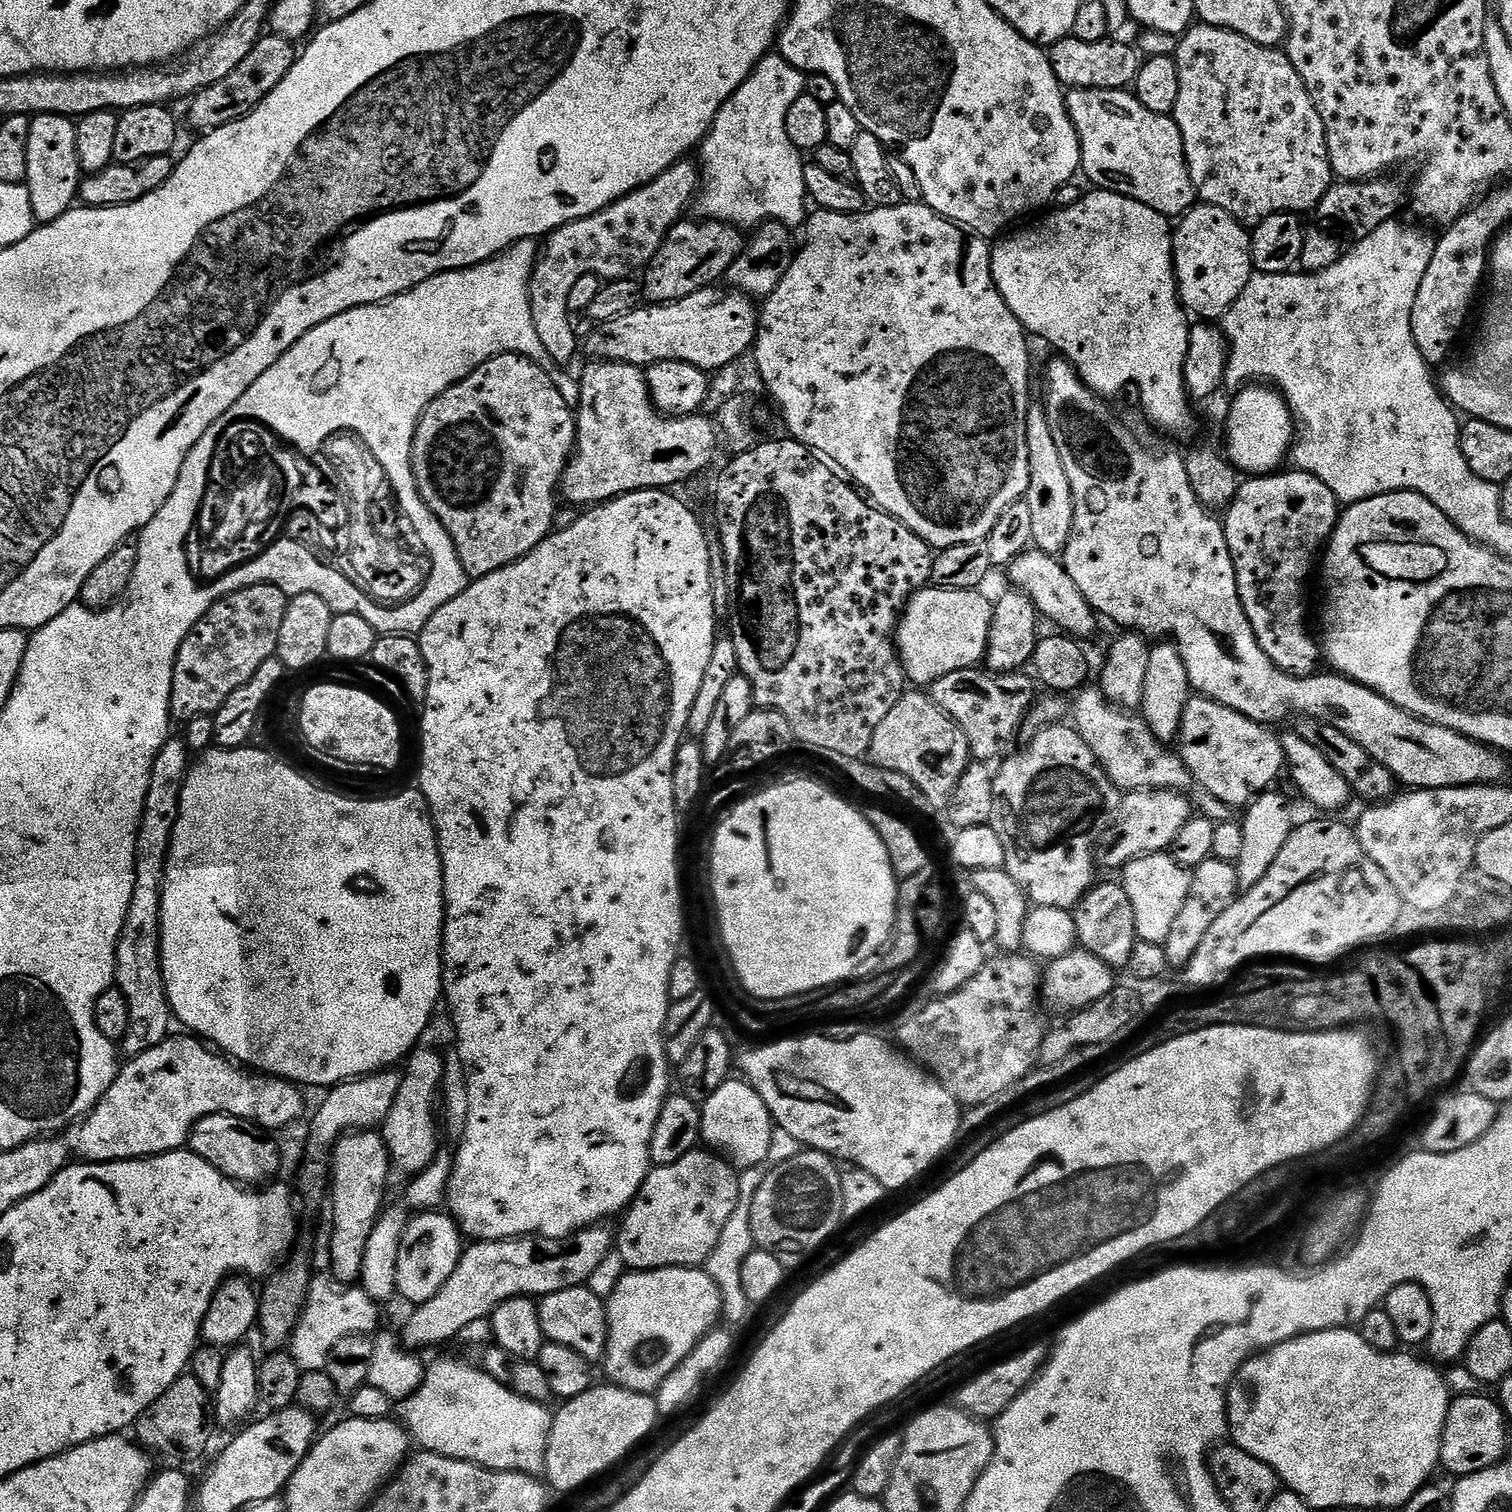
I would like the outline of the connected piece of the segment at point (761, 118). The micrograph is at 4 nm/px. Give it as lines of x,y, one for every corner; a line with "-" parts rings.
769,54
756,63
750,78
721,106
699,153
702,187
698,205
707,219
723,220
741,230
752,230
765,222
787,224
796,230
807,221
806,160
786,134
786,114
805,92
805,73
784,56

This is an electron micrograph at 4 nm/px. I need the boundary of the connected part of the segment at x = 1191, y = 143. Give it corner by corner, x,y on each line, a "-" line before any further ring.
1203,22
1193,23
1192,27
1179,37
1179,44
1174,55
1178,66
1178,102
1174,106
1171,115
1174,117
1178,130
1184,139
1184,157
1188,160
1188,173
1192,184
1196,188
1196,195
1205,204
1213,204
1222,210
1226,210
1245,226
1255,226
1261,220
1270,218
1274,214
1291,212
1293,214
1308,214
1318,207
1328,189
1333,187
1334,173
1332,163
1328,157
1328,143
1326,142
1326,130
1298,70
1289,64
1287,55
1275,47
1250,42
1237,32
1231,32
1218,26
1210,26

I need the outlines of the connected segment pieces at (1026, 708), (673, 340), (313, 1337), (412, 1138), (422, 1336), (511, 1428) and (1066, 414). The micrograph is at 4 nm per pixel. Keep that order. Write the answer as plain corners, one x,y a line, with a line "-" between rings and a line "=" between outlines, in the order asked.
977,666
954,670
954,674
938,678
930,685
930,695
932,701
966,733
971,755
992,762
995,756
1003,757
1013,747
1011,744
1016,735
1021,735
1024,718
1031,712
1038,696
1036,688
1037,681
1027,671
1000,673
=
716,286
703,288
681,300
641,306
605,324
596,324
587,333
588,341
585,344
583,341
583,355
585,352
586,355
592,356
588,358
596,362
632,364
641,370
663,360
677,360
690,366
698,366
706,373
715,373
720,368
735,363
755,345
758,327
758,304
753,297
745,296
739,290
728,290
728,293
724,293
718,289
=
331,1273
315,1275
308,1288
304,1309
288,1343
288,1350
301,1371
323,1371
329,1364
333,1348
344,1337
371,1335
380,1322
381,1305
370,1298
363,1288
342,1283
=
424,1047
413,1048
403,1061
398,1098
394,1098
394,1106
390,1106
390,1114
386,1114
382,1125
382,1135
392,1153
393,1165
407,1174
426,1170
442,1148
436,1137
436,1104
438,1108
438,1097
444,1082
445,1057
440,1056
436,1048
=
608,1226
582,1228
563,1238
545,1238
543,1236
518,1236
515,1240
481,1240
472,1242
461,1251
460,1265
446,1278
442,1290
434,1294
426,1303
419,1305
416,1312
402,1329
402,1340
409,1349
428,1348
431,1344
444,1344
455,1338
459,1332
468,1332
474,1322
488,1320
492,1311
502,1302
515,1296
543,1298
558,1290
579,1288
589,1283
588,1279
604,1264
604,1259
614,1252
613,1229
=
464,1360
431,1363
419,1390
413,1396
399,1401
399,1419
406,1425
411,1439
415,1443
417,1440
419,1447
425,1452
437,1452
499,1472
521,1472
527,1476
539,1477
546,1469
548,1435
552,1429
553,1413
547,1412
543,1403
520,1396
507,1383
484,1372
475,1363
472,1364
467,1364
=
1055,358
1048,364
1048,428
1052,432
1054,442
1058,445
1058,454
1062,454
1062,466
1066,466
1066,478
1070,478
1070,490
1074,498
1074,526
1068,539
1068,545
1062,553
1062,563
1066,574
1074,578
1074,586
1082,590
1082,598
1091,606
1092,611
1104,616
1108,620
1113,620
1116,624
1121,624
1121,629
1131,630
1140,633
1145,638
1167,638
1175,644
1177,650
1182,654
1182,662
1188,671
1188,682
1193,693
1209,700
1217,700
1222,706
1242,714
1246,718
1255,720
1258,724
1265,726
1276,726
1279,720
1284,720
1288,716
1288,708
1293,708
1296,712
1301,712
1301,717
1309,720
1321,720
1324,724
1334,726
1342,730
1358,746
1362,746
1367,752
1378,761
1385,764
1397,779
1409,789
1417,788
1461,788
1467,784
1494,784
1505,779
1508,772
1508,764
1499,751
1493,750
1489,745
1479,744
1477,740
1472,740
1469,736
1464,736
1460,732
1450,730
1441,724
1431,724
1428,720
1422,720
1419,716
1411,716
1404,709
1394,706
1385,696
1380,696
1373,688
1367,688
1361,684
1355,684
1352,680
1347,680
1345,676
1339,674
1313,674
1307,678
1297,678
1289,676
1287,672
1277,668
1270,657
1262,650
1250,622
1246,618
1246,610
1240,601
1238,594
1238,582
1236,581
1236,567
1230,554
1230,546
1226,542
1224,525
1219,519
1215,520
1213,513
1198,502
1194,494
1194,486
1190,486
1190,474
1186,474
1184,456
1181,453
1171,452
1166,445
1156,445
1154,441
1148,440
1140,432
1135,432
1114,409
1109,401
1092,388
1084,385
1082,379
1072,368
1072,363
1063,358

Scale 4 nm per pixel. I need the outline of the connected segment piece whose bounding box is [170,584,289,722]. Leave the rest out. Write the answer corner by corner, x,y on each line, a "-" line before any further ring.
252,584
249,588
223,596
217,604
213,604
207,614
192,627
192,632
178,650
170,698
172,715
177,721
187,722
199,716
212,716
222,706
222,702
226,702
226,698
238,690
238,686
246,686
246,682
254,678
262,662
276,656
278,633
282,630
282,618
286,618
288,601
289,597
278,586

